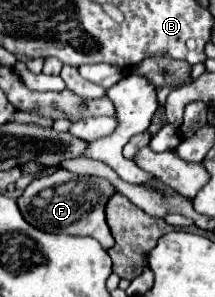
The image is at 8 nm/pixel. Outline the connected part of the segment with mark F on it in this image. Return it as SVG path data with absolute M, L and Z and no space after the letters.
M58 168L54 172L44 172L36 176L22 196L18 198L18 208L26 222L40 230L48 232L64 232L64 234L76 234L76 236L92 236L96 238L104 250L114 246L114 238L110 234L110 228L106 224L106 204L110 196L116 192L116 188L100 176L78 176L70 170Z

